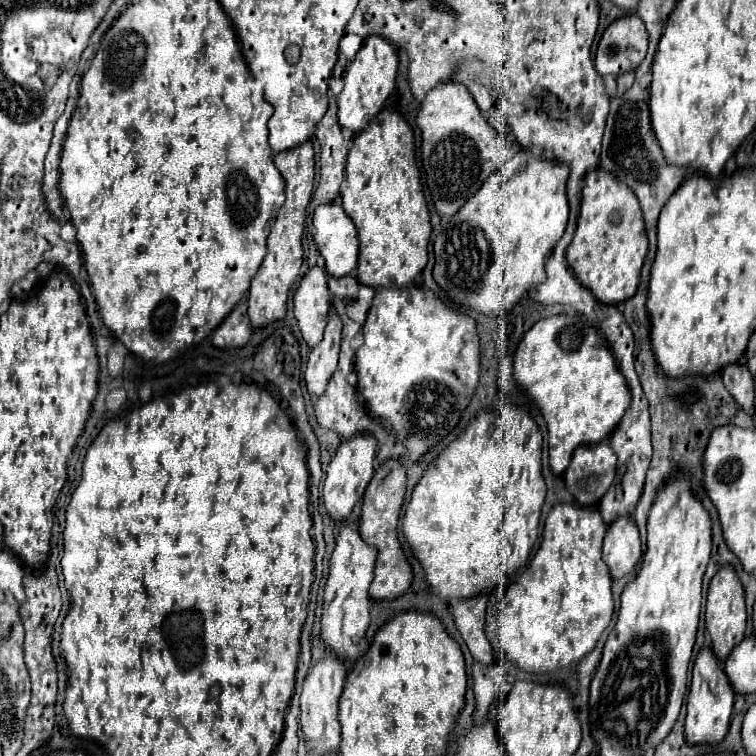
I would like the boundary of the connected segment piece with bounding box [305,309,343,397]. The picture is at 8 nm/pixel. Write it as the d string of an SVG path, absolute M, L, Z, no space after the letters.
M331 309L323 339L309 353L307 367L305 367L305 383L307 383L309 393L315 397L323 393L327 379L337 369L337 355L341 347L341 327L343 323L341 323L339 313Z

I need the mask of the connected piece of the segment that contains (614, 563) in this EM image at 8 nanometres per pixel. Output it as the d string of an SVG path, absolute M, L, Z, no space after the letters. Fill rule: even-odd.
M619 517L607 531L603 543L603 559L609 565L611 577L621 579L631 575L643 555L639 531L633 519Z

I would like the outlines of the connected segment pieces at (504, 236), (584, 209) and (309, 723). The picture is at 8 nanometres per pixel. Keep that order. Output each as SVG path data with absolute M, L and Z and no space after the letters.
M519 149L451 217L447 233L435 237L433 277L447 295L485 315L509 311L531 287L545 279L545 257L565 231L569 217L567 165Z
M591 169L585 175L581 193L581 213L571 245L567 247L567 263L601 303L617 305L635 295L639 273L647 255L647 233L639 201L623 181L611 177L605 169Z
M323 653L323 657L309 669L305 681L303 681L303 693L301 693L301 725L303 735L309 741L309 753L337 753L339 741L341 741L341 729L337 721L339 713L339 697L343 693L345 677L347 677L347 665L339 661L339 657L331 657L331 653Z

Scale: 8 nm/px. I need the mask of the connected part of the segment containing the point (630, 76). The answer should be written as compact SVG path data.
M633 71L619 75L619 77L617 77L617 95L623 95L627 89L631 89L633 81L635 81L635 73L633 73Z

